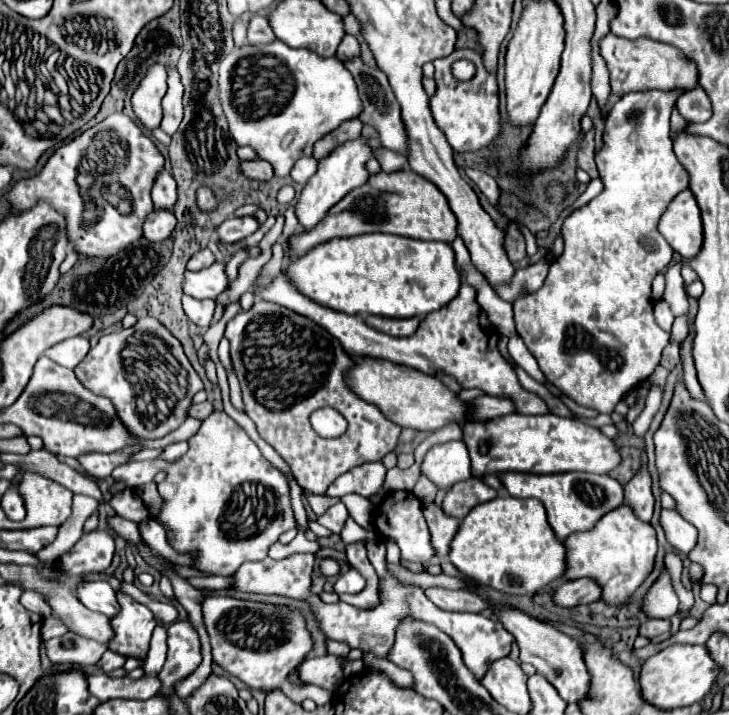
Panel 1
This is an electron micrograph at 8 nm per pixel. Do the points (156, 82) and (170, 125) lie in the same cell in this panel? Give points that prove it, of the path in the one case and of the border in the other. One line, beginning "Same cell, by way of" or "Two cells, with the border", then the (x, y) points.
Two cells, with the border (160, 127), (162, 121), (162, 100), (165, 98), (168, 89), (168, 73), (166, 68)

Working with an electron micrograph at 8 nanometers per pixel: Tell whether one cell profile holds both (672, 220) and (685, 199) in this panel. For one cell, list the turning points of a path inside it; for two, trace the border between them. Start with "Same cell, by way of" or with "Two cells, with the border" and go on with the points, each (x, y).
Same cell, by way of (677, 206)

